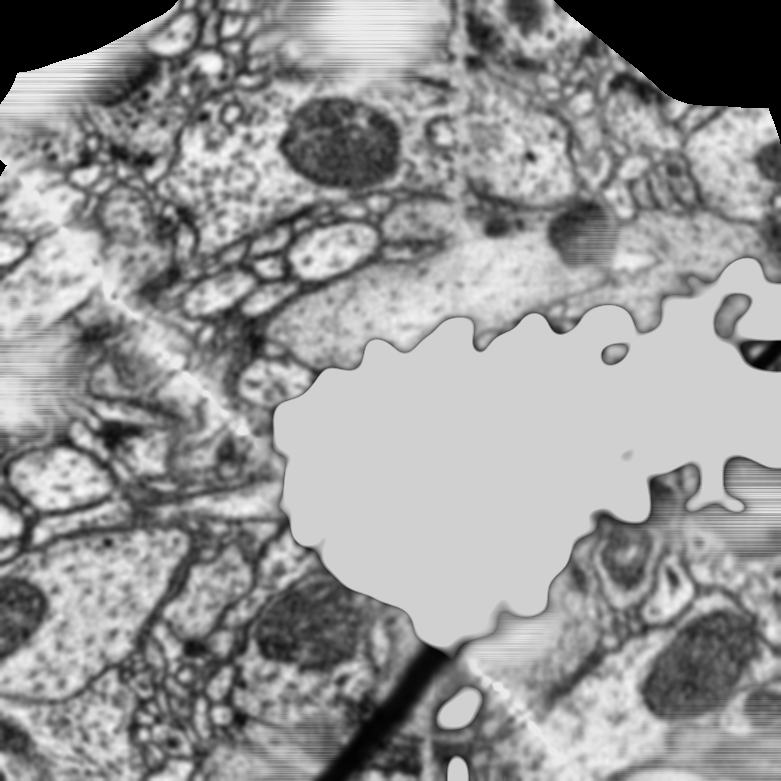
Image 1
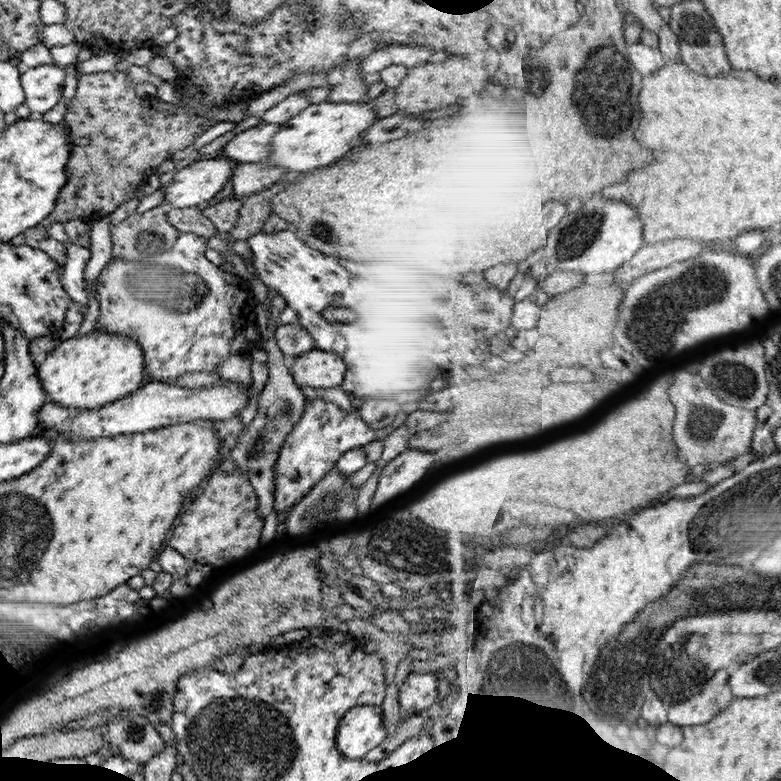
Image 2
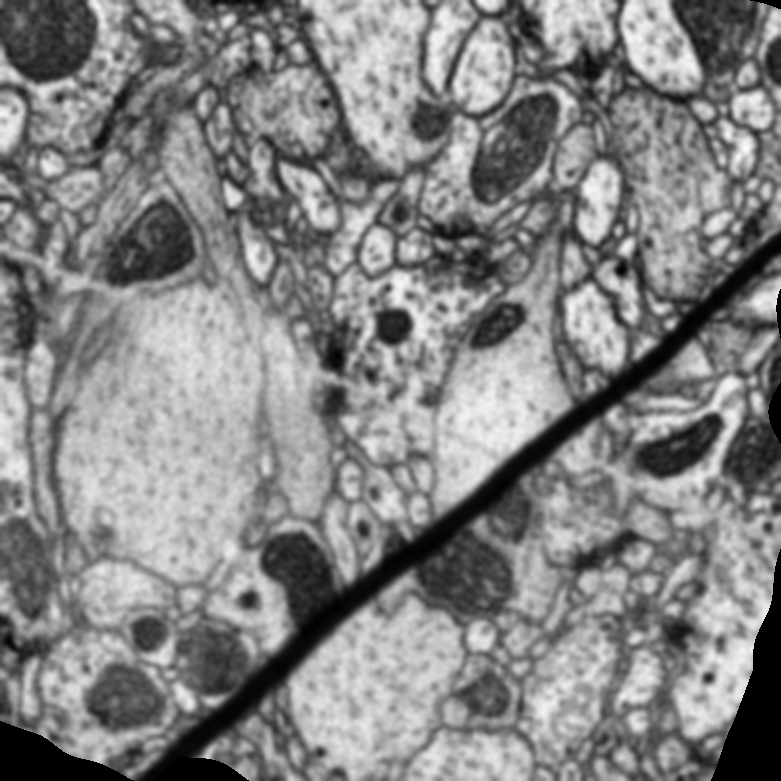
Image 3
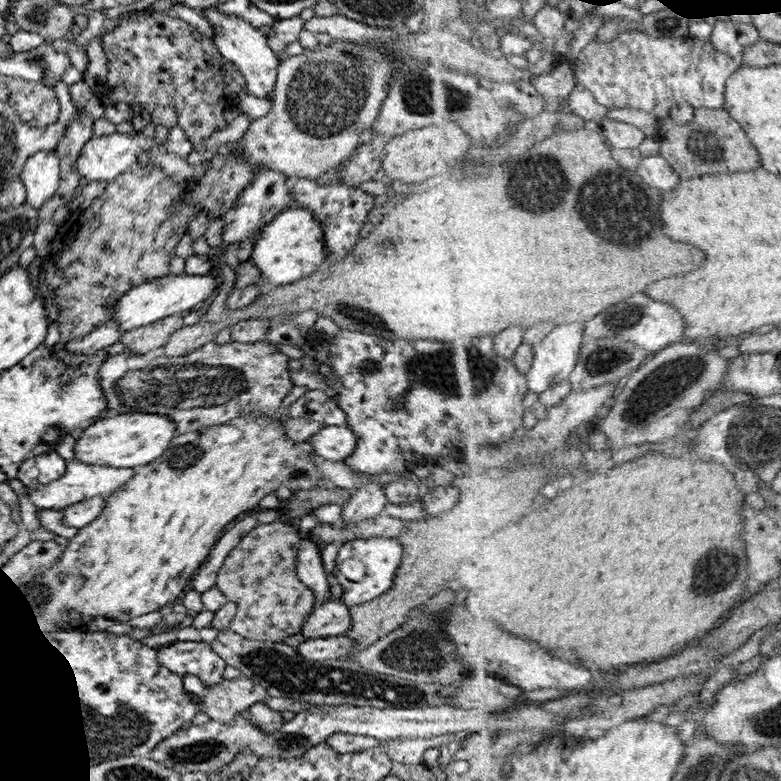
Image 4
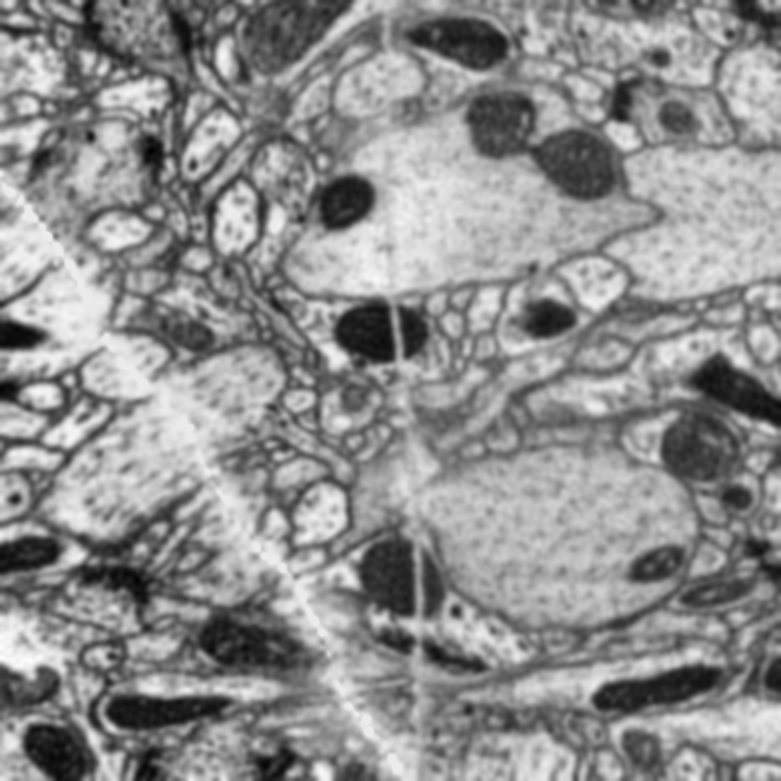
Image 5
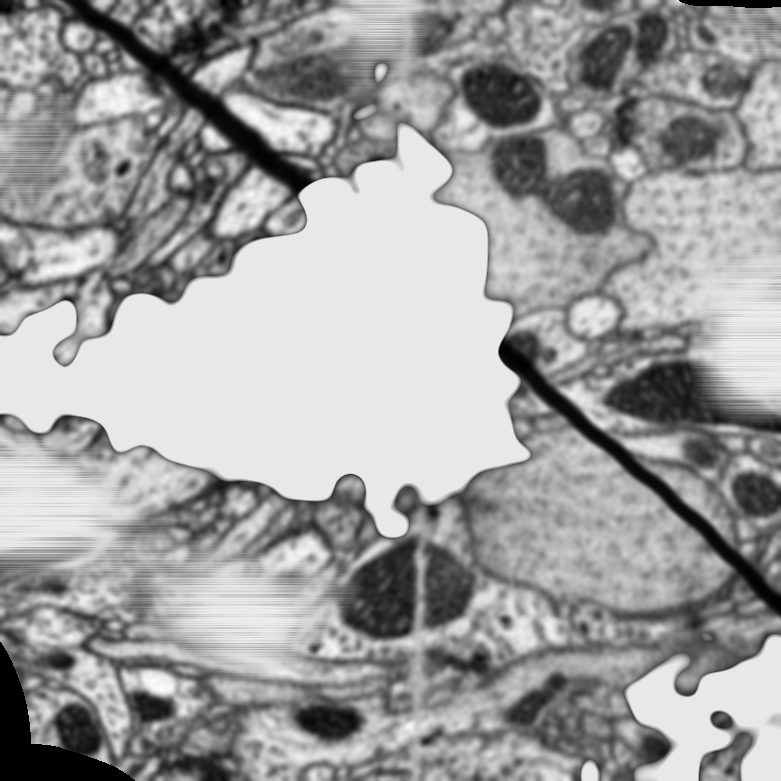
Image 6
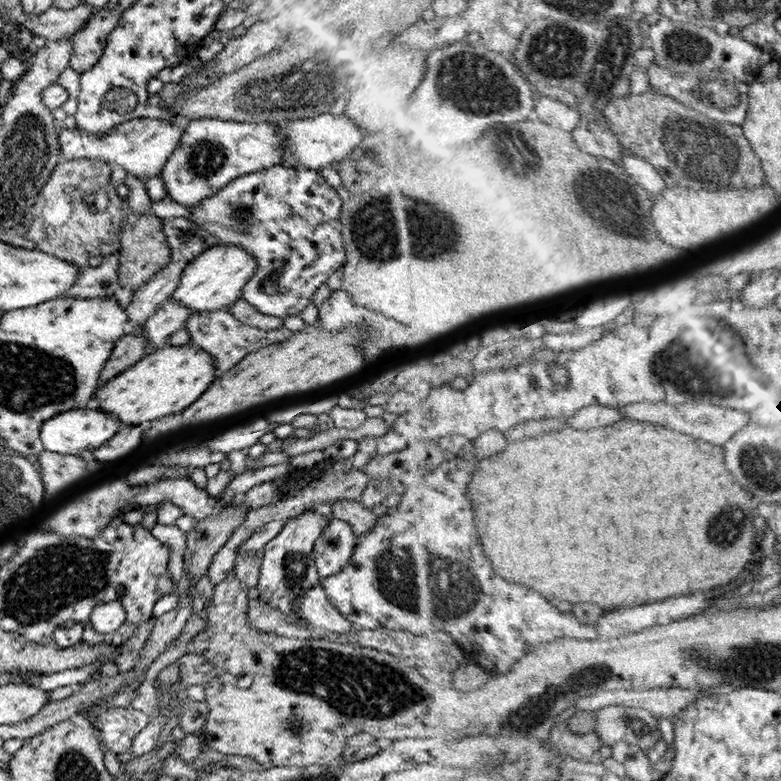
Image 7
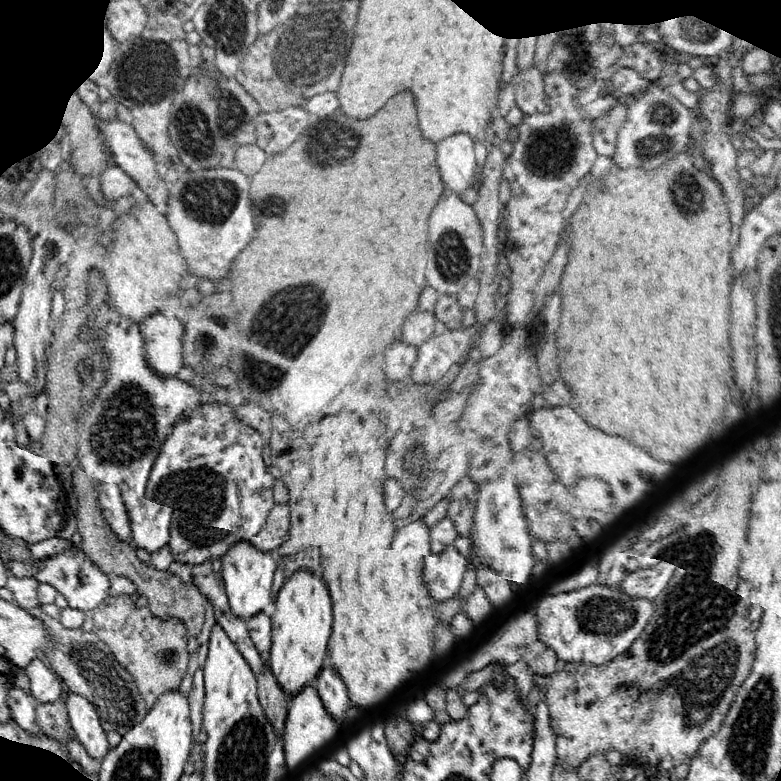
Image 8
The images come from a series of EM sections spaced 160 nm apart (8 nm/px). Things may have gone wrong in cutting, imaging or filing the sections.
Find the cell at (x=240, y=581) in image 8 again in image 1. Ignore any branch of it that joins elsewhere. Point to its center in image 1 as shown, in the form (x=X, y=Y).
(x=329, y=252)

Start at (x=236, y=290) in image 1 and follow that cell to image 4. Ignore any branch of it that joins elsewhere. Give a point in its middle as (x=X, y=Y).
(x=154, y=301)

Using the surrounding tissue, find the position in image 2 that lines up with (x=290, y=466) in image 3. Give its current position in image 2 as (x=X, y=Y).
(x=560, y=356)

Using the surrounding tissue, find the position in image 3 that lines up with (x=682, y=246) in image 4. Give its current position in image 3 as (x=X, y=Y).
(x=399, y=619)

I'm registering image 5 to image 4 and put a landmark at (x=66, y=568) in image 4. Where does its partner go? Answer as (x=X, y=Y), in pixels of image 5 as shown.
(x=8, y=508)

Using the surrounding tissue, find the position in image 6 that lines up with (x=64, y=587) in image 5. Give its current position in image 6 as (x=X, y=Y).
(x=71, y=582)

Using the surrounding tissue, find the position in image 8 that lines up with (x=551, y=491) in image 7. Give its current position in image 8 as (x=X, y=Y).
(x=607, y=354)

